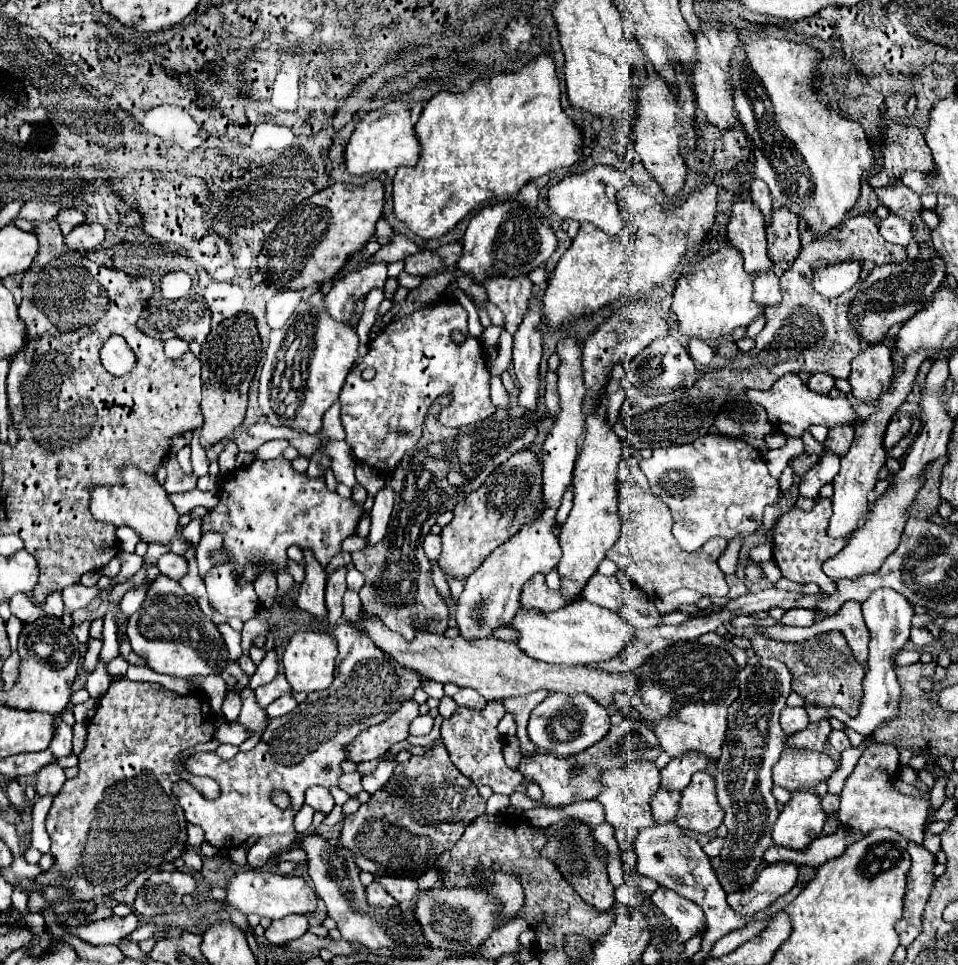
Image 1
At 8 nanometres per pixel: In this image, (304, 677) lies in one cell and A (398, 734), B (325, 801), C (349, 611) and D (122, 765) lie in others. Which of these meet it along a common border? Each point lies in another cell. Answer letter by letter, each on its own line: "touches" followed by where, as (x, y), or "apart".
A: apart
B: apart
C: apart
D: apart

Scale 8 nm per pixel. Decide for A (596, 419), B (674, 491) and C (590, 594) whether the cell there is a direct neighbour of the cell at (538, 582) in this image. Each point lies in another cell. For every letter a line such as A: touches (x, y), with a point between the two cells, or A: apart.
A: touches (562, 597)
B: apart
C: apart

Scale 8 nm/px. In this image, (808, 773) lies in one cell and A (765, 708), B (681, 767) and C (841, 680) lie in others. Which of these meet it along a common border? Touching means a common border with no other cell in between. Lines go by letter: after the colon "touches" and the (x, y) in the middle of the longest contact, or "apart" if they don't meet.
A: touches (774, 765)
B: apart
C: apart

